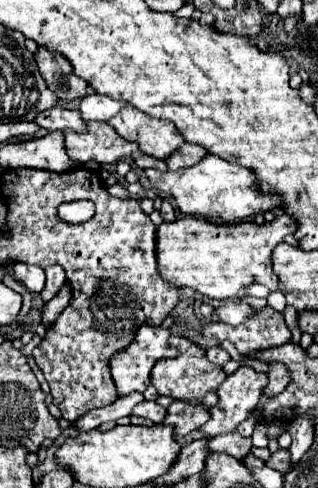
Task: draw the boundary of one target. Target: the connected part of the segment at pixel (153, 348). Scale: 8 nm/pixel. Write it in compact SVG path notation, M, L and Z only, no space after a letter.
M142 325L136 333L134 343L110 359L110 371L112 371L114 383L116 383L118 395L128 395L132 391L144 393L144 389L150 385L150 369L156 365L156 361L160 361L164 357L176 357L176 353L178 353L178 349L170 347L168 339L170 339L170 329L164 329L160 325Z

